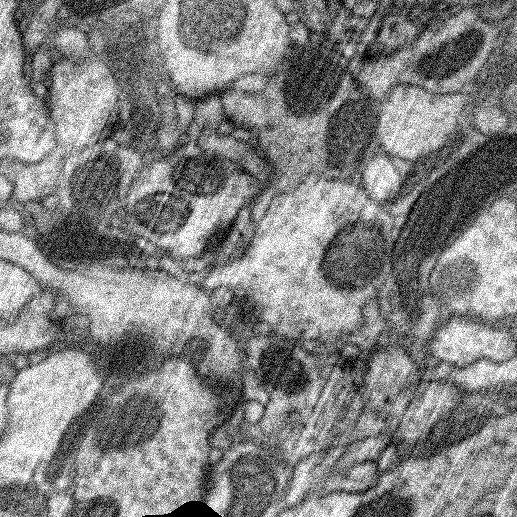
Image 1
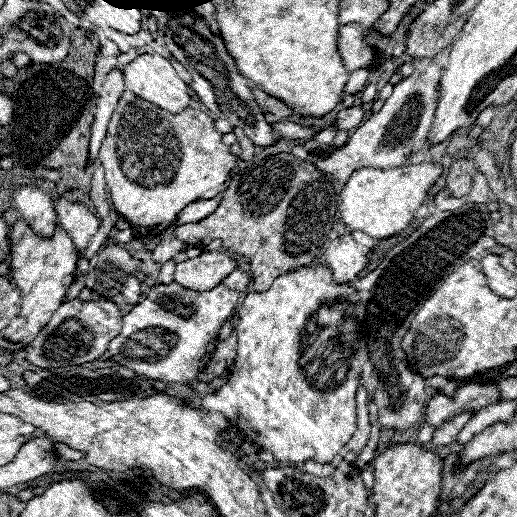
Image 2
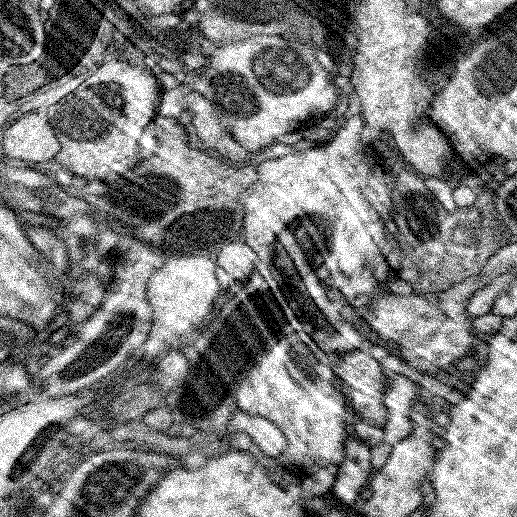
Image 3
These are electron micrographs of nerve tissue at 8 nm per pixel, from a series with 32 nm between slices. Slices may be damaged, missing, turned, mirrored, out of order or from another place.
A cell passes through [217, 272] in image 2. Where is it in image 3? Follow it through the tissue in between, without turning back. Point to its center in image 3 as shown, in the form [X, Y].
[209, 129]

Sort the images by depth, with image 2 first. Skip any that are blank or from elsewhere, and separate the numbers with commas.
2, 3, 1

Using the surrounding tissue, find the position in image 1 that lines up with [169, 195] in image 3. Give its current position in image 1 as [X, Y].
[309, 106]

